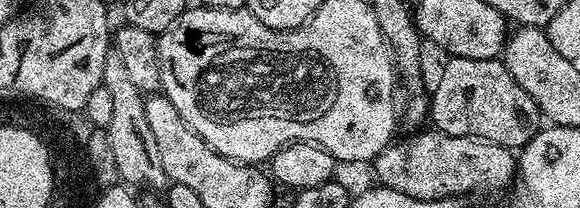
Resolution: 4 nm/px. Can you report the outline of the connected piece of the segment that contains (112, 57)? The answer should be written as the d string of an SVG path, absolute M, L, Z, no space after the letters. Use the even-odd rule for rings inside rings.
M110 49L104 60L101 86L108 88L112 99L112 124L104 129L108 144L112 144L112 157L116 160L119 179L130 188L147 186L150 189L147 191L161 191L167 185L168 179L164 164L160 164L160 152L156 148L156 139L152 137L152 128L148 125L144 94L136 88L136 84L132 84L120 52L114 49Z

